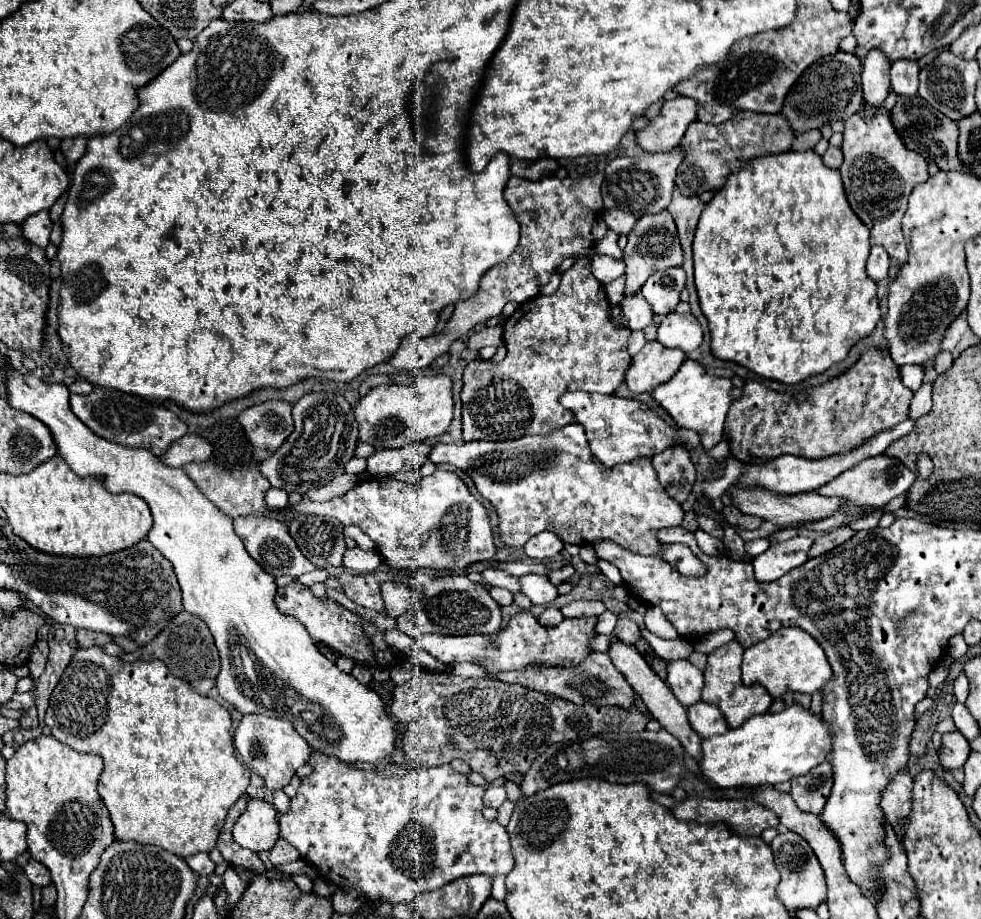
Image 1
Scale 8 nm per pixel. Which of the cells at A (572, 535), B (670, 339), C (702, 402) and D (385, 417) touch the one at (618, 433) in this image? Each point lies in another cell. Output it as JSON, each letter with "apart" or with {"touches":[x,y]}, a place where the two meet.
{"A":{"touches":[596,457]},"B":"apart","C":{"touches":[694,431]},"D":"apart"}

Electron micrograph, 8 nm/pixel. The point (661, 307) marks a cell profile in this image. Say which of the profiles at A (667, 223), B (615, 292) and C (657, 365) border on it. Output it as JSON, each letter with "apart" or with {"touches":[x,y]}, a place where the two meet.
{"A":{"touches":[657,271]},"B":"apart","C":"apart"}

